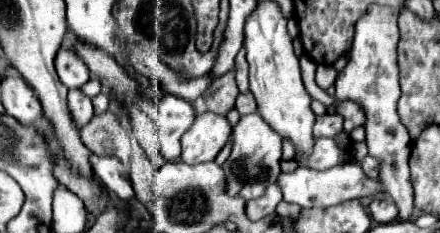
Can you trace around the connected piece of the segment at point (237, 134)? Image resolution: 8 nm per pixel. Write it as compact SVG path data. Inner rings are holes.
M251 113L243 115L231 133L233 149L229 159L223 163L225 175L227 175L227 191L229 195L241 195L243 199L257 199L265 193L265 187L273 181L277 181L277 175L281 173L279 161L281 161L281 137L261 119L261 115Z

